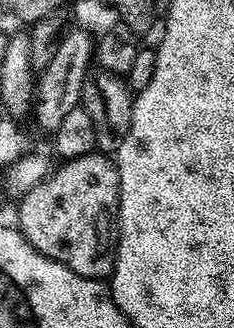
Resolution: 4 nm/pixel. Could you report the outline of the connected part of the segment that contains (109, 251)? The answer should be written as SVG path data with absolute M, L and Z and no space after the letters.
M91 152L88 156L75 154L72 160L56 167L51 175L33 186L21 199L19 204L19 221L17 227L24 238L37 251L61 262L69 270L87 280L103 280L115 271L115 252L113 251L113 214L107 210L119 207L119 170L114 159L98 156Z

